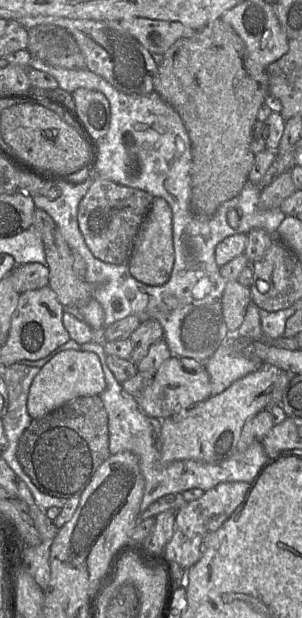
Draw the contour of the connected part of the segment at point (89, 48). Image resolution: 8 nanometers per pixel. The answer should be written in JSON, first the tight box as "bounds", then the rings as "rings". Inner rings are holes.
{"bounds":[17,16,159,95],"rings":[[[57,16],[24,17],[17,21],[26,29],[38,25],[56,25],[67,30],[75,39],[86,63],[86,68],[101,76],[125,94],[147,95],[154,91],[154,78],[159,58],[152,55],[119,21],[70,19]]]}

